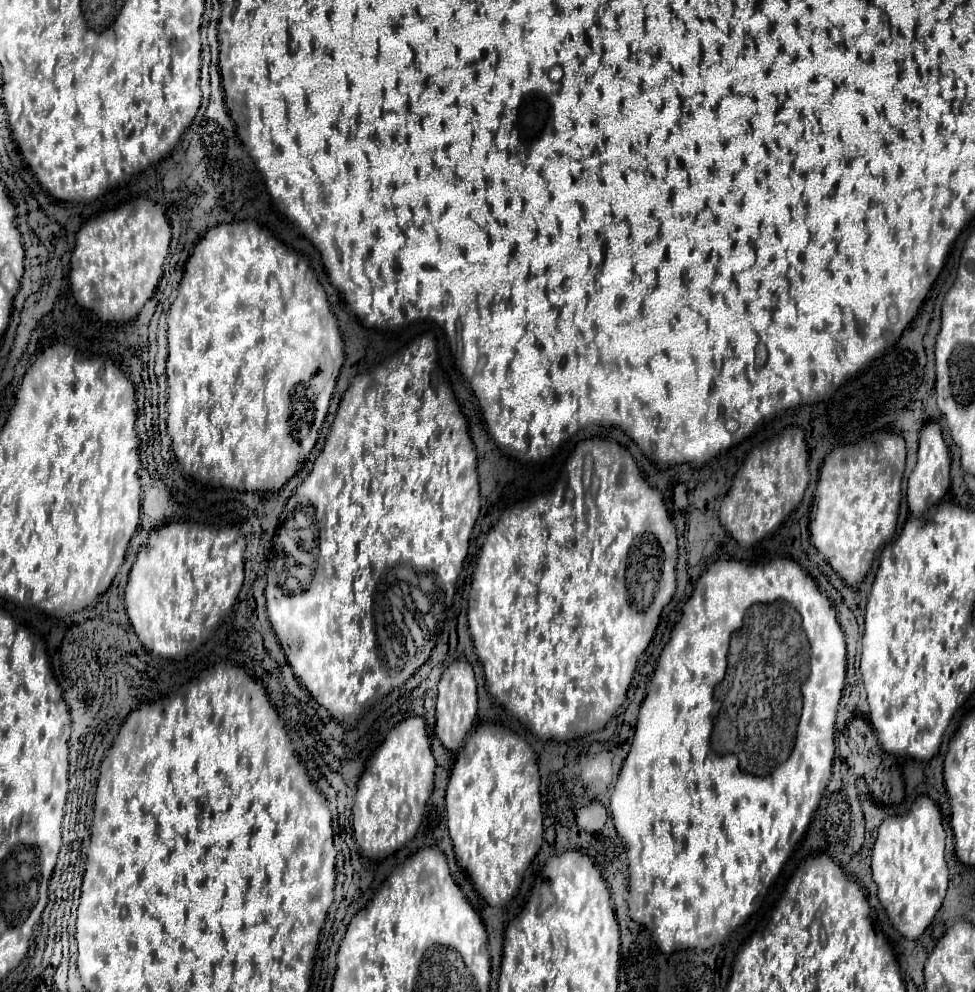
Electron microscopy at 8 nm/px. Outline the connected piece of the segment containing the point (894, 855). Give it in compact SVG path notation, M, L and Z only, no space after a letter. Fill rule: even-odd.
M917 796L907 814L881 822L871 852L871 870L879 888L879 902L887 910L891 924L905 938L917 940L941 908L949 882L941 812L929 796Z

